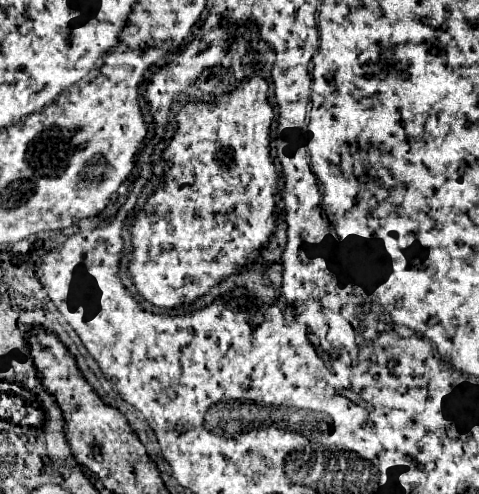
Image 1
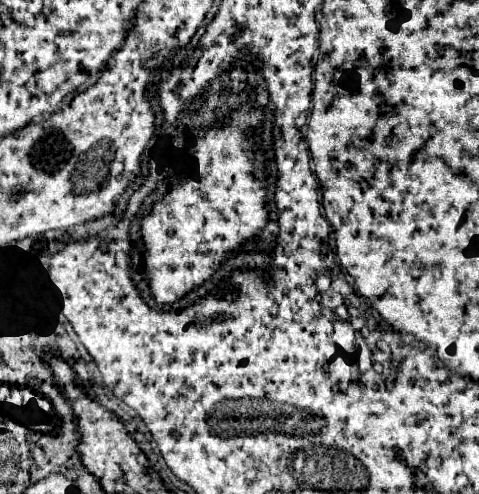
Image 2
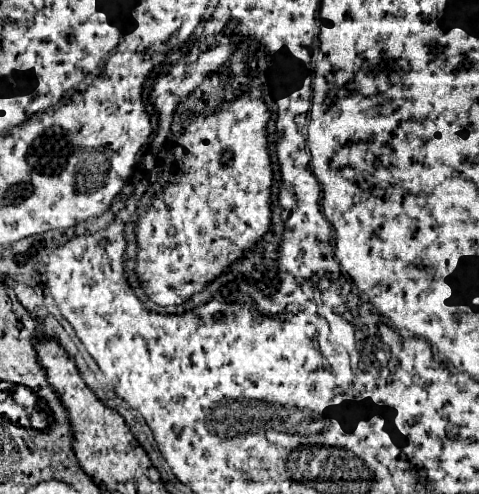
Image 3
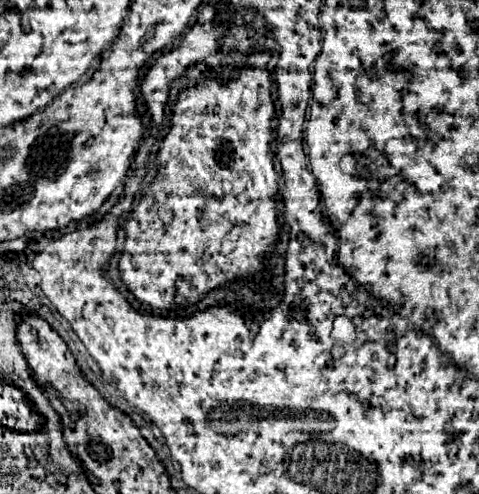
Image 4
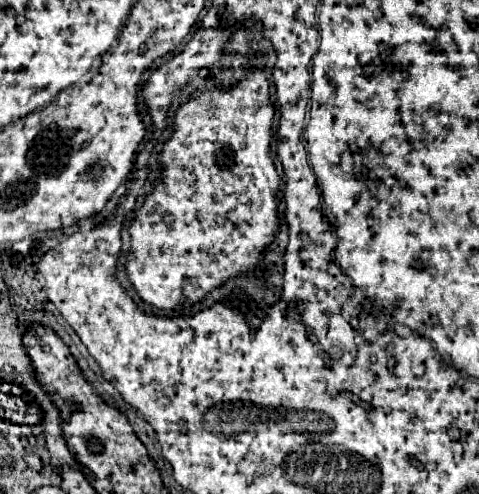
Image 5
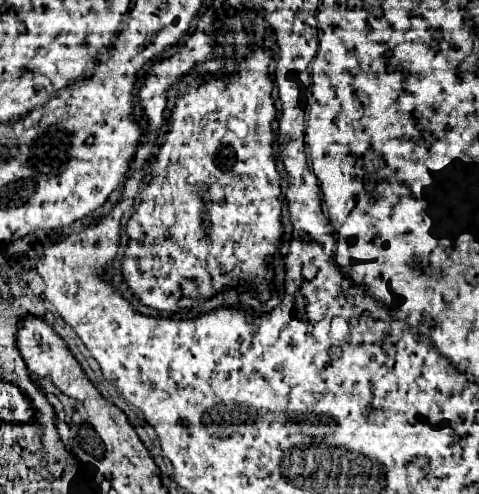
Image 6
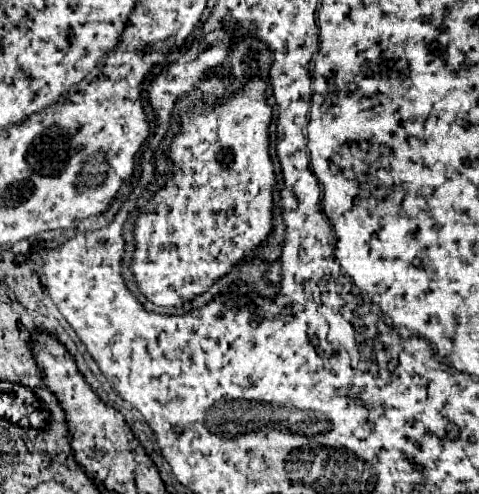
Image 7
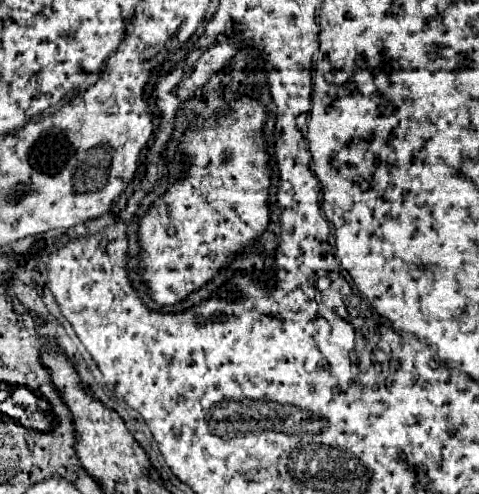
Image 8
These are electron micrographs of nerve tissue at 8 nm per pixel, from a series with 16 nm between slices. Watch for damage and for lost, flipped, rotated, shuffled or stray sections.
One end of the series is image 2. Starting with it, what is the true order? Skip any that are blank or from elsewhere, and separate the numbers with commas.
2, 8, 3, 7, 1, 5, 4, 6

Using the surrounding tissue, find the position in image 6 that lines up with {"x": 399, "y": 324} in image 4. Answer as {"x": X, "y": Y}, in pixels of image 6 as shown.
{"x": 396, "y": 327}

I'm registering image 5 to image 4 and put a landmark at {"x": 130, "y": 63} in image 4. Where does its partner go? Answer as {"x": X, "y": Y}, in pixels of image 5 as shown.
{"x": 130, "y": 68}

